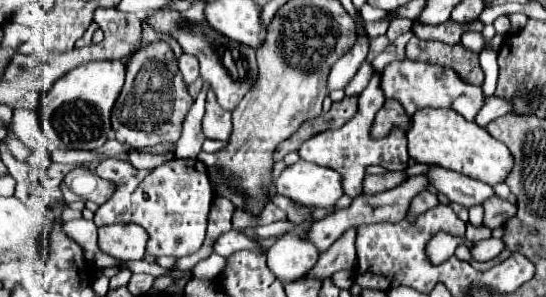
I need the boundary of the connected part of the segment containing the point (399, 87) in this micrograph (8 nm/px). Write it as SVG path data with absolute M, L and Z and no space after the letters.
M410 59L386 65L386 69L380 73L380 87L386 99L398 99L408 115L414 115L416 111L426 107L434 107L434 109L452 109L464 115L468 121L474 121L474 115L484 103L482 89L462 81L452 69L444 69L440 65L422 63L422 61L410 61Z

